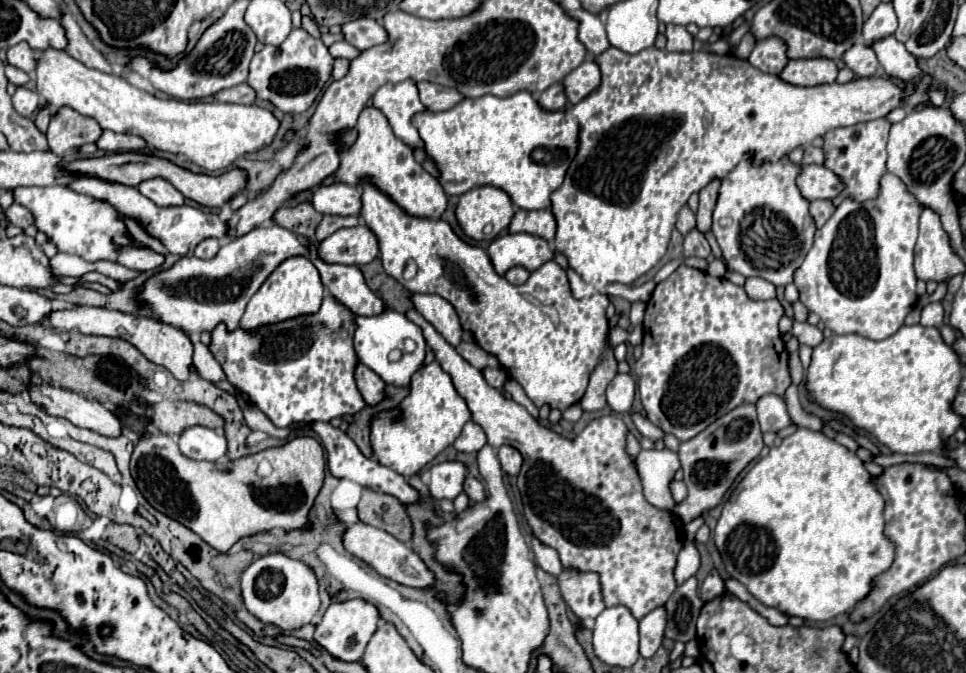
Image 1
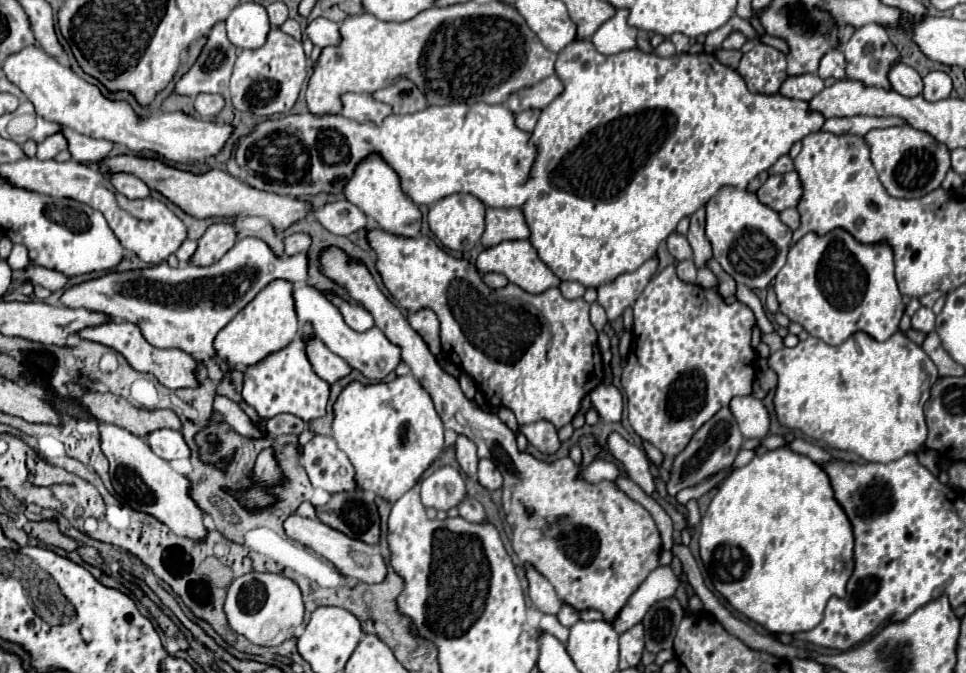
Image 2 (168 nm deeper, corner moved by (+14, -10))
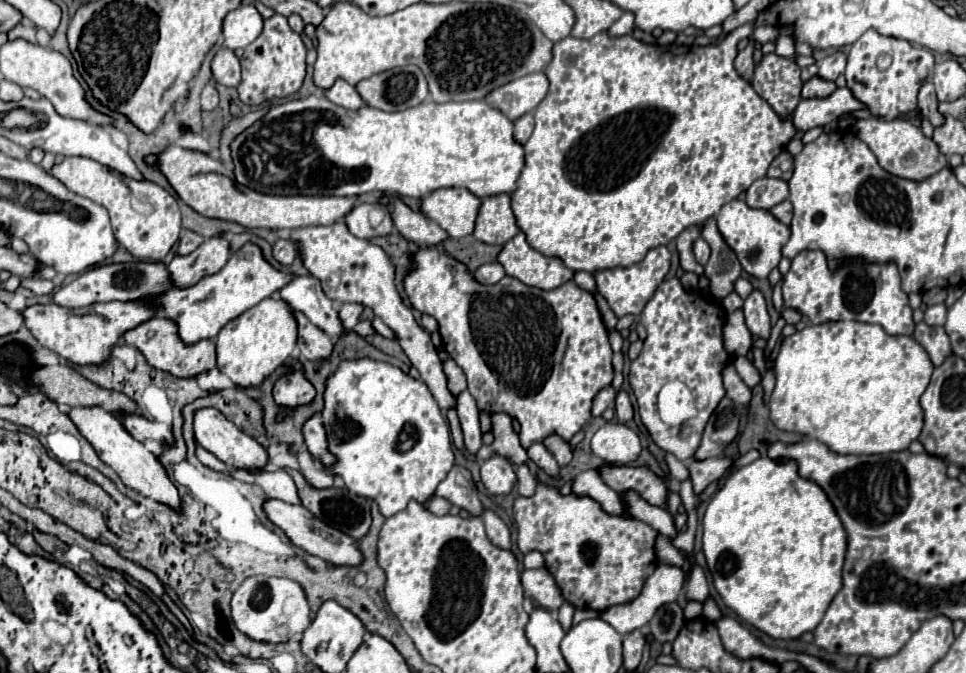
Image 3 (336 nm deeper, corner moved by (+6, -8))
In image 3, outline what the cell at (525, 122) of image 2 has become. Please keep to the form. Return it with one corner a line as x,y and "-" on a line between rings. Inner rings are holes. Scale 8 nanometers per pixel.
532,113
522,115
520,119
514,121
514,139
518,143
526,143
532,135
532,129
534,129
534,115

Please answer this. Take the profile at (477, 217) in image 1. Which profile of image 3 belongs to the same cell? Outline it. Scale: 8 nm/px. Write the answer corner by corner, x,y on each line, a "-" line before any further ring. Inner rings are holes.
438,189
422,199
422,213
436,221
452,239
474,233
474,219
482,199
466,189

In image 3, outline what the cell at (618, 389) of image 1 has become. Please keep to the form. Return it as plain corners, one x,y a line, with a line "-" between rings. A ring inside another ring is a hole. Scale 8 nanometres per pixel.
620,389
620,391
616,393
616,399
614,399
614,411
616,411
618,421
622,421
622,423
630,421
632,415
634,415
634,411
632,411
632,403
630,403
630,397
628,397
628,393
626,393
624,389

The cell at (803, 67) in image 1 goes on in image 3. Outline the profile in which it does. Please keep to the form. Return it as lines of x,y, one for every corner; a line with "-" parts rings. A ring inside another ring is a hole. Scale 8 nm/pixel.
812,77
810,81
804,83
802,87
802,99
810,99
810,97
828,97
832,91
836,89
834,81
826,81
822,77

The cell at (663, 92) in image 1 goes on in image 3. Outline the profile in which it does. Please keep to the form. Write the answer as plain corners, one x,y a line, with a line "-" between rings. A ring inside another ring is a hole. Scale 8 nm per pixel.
746,23
738,29
734,29
730,35
726,35
718,45
678,45
672,43
668,47
662,45
646,45
632,35
624,37
608,37
608,33
598,33
592,39
578,39
578,37
566,37
554,45
554,59
546,67
546,75
550,79
550,91
546,99
536,107
536,127
532,137
524,143
526,151
526,167
520,173
518,189
512,193
512,209
518,221
518,227
526,233
526,239
530,247
540,251
546,257
560,259
568,269
576,271
588,271
596,275
604,269
614,267
630,267
634,263
640,263
646,253
654,247
666,245
674,237
678,237
686,227
690,225
702,225
708,217
718,215
724,203
732,201
734,197
740,197
750,183
764,177
770,163
788,147
788,143
796,135
796,127
792,123
792,115
782,119
780,115
774,115
774,109
752,89
752,85
742,79
734,69
734,57
738,53
736,45
742,39
742,35
752,35
754,23

